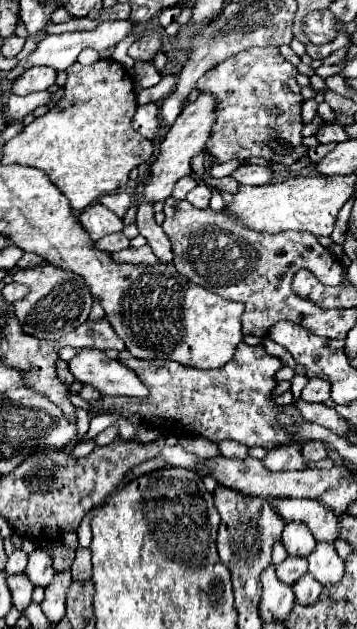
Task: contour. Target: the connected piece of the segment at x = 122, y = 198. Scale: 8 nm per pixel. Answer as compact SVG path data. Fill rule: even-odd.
M115 192L115 194L105 194L99 198L99 202L109 208L111 212L115 212L119 218L125 216L125 212L129 210L129 206L133 204L133 196L129 196L127 192Z

